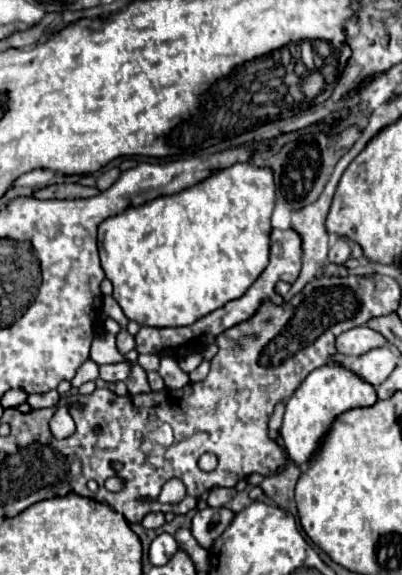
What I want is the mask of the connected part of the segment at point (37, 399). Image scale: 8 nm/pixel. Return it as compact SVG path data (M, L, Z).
M51 391L51 393L43 393L43 395L29 395L27 403L31 405L31 409L47 409L47 407L55 407L59 401L59 393Z

